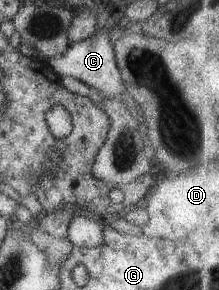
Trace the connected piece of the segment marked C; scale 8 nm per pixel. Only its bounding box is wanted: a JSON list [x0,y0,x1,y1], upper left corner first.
[48,25,125,99]

